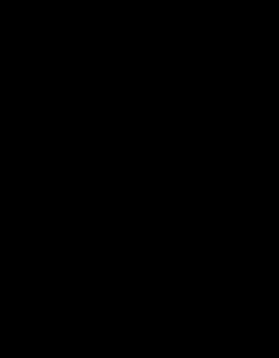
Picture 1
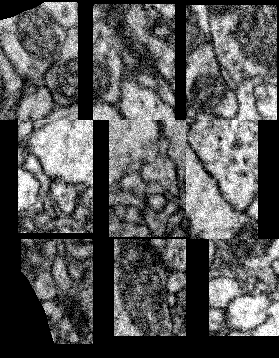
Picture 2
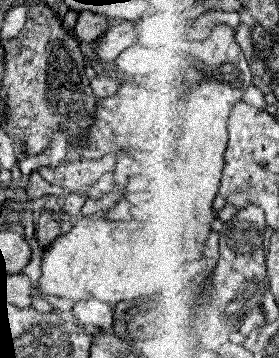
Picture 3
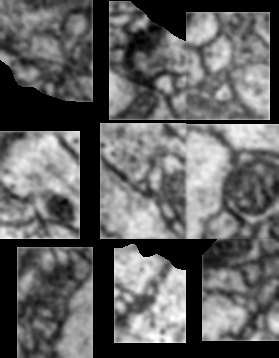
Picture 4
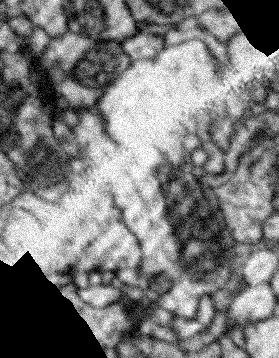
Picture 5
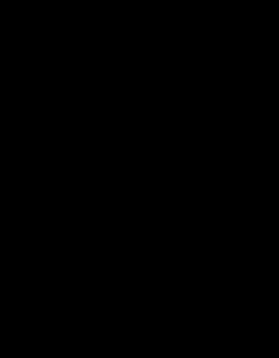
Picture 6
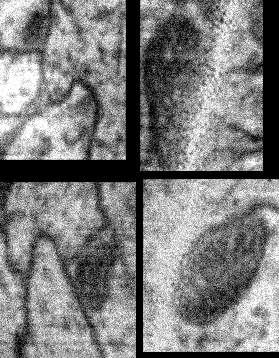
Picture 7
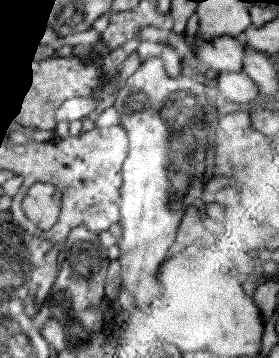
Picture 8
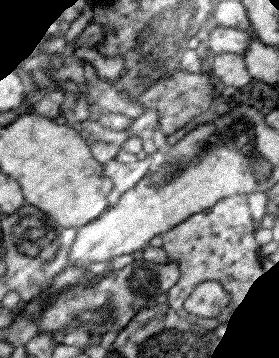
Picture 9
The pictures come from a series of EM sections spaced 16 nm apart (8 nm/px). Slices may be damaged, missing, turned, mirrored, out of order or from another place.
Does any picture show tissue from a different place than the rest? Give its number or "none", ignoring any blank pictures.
7

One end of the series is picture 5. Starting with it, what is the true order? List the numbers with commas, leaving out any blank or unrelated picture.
5, 8, 3, 2, 9, 4

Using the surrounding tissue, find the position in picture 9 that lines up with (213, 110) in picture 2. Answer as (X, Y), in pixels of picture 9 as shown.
(156, 266)

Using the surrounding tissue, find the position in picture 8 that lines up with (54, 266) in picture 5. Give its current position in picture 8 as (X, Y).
(41, 149)

